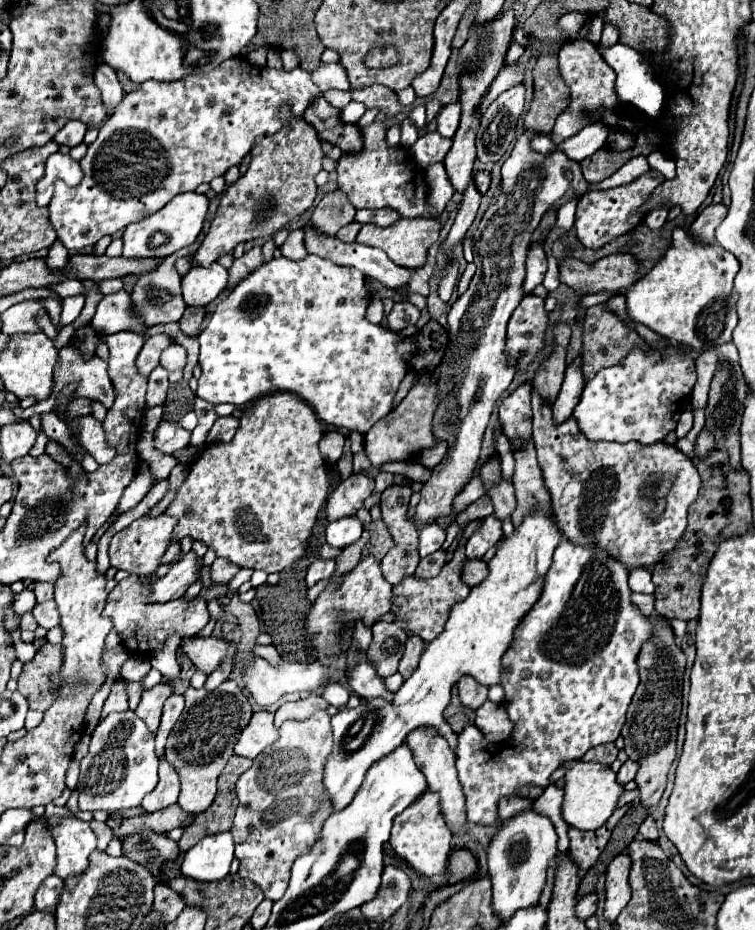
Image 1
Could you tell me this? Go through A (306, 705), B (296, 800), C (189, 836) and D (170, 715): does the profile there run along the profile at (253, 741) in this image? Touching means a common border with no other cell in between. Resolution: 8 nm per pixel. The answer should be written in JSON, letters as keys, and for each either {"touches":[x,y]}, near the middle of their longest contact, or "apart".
{"A":{"touches":[273,722]},"B":{"touches":[268,745]},"C":{"touches":[243,756]},"D":"apart"}

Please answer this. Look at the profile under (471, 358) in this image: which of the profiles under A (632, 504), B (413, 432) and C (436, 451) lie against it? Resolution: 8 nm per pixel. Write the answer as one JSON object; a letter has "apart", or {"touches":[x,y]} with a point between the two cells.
{"A":"apart","B":{"touches":[436,407]},"C":{"touches":[445,450]}}

